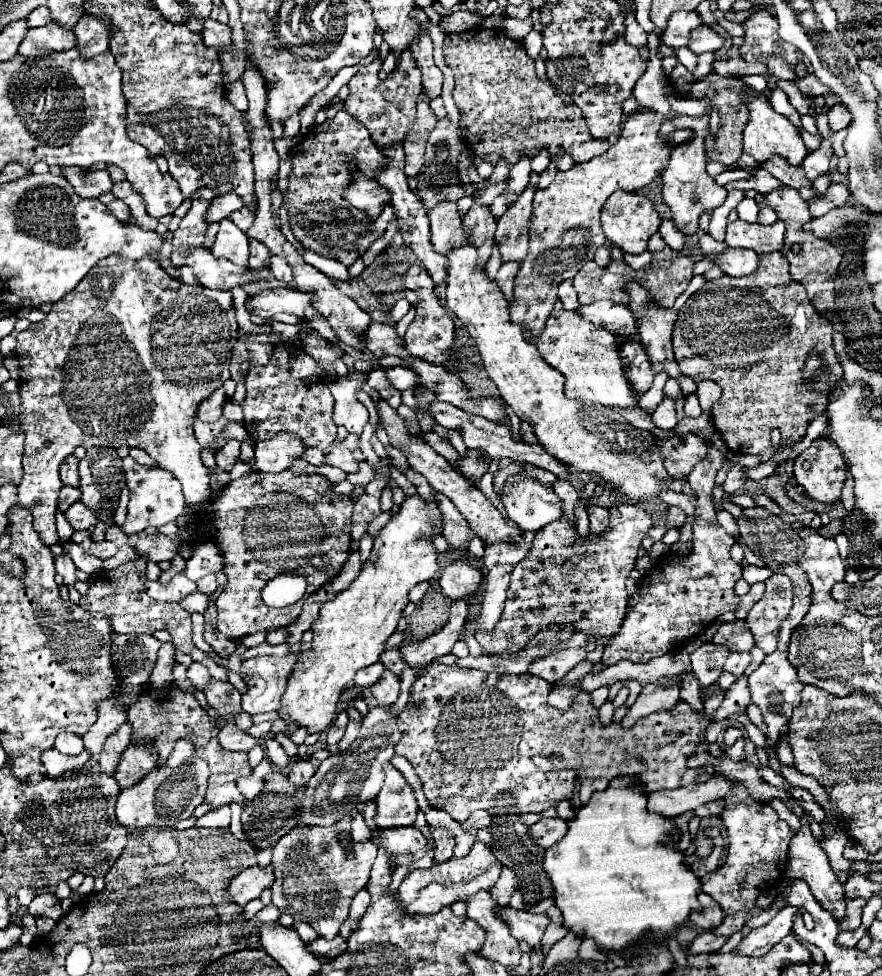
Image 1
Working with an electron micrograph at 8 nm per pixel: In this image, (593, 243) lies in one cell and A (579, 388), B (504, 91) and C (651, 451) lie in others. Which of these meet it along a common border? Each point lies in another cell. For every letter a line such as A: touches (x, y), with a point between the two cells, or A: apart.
A: touches (545, 322)
B: touches (595, 156)
C: touches (511, 320)

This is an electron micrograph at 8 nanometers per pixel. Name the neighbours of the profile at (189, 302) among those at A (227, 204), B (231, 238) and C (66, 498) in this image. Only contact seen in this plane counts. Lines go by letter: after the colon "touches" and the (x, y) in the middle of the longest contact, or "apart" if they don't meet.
A: apart
B: apart
C: touches (57, 497)

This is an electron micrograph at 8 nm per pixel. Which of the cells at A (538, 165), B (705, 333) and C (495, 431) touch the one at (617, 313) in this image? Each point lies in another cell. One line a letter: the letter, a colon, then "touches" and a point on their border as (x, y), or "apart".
A: apart
B: apart
C: apart

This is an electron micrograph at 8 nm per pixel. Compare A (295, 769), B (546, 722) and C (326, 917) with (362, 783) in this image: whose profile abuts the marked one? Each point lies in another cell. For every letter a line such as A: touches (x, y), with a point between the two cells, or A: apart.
A: touches (312, 777)
B: touches (400, 732)
C: touches (312, 825)

